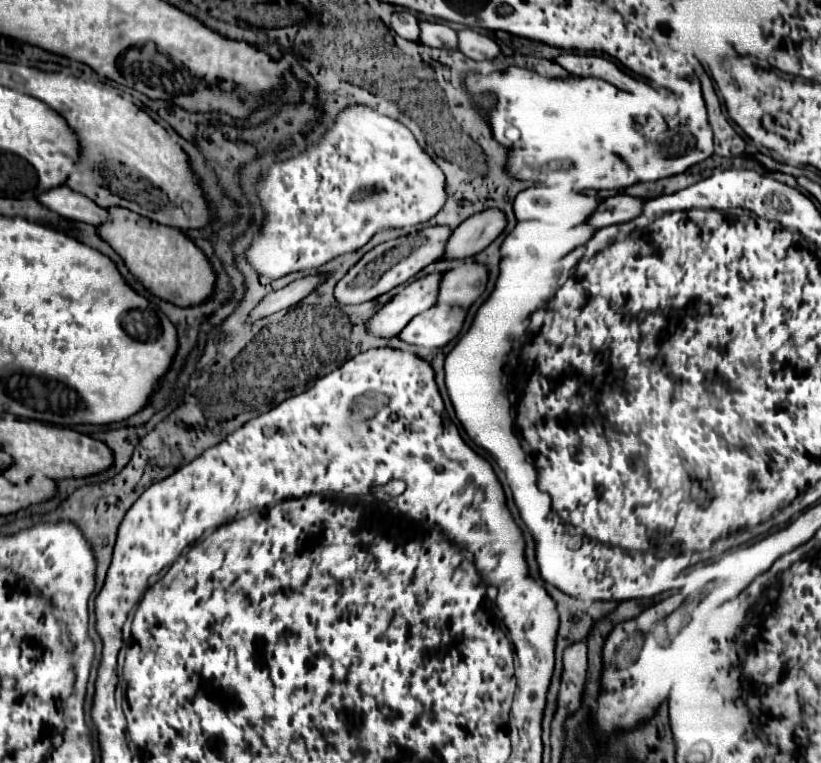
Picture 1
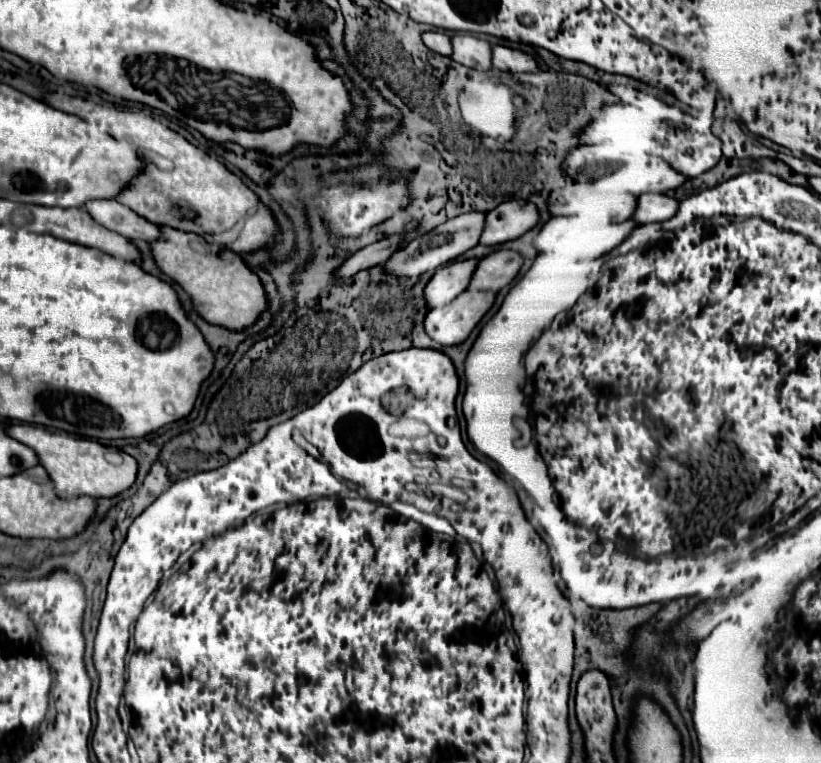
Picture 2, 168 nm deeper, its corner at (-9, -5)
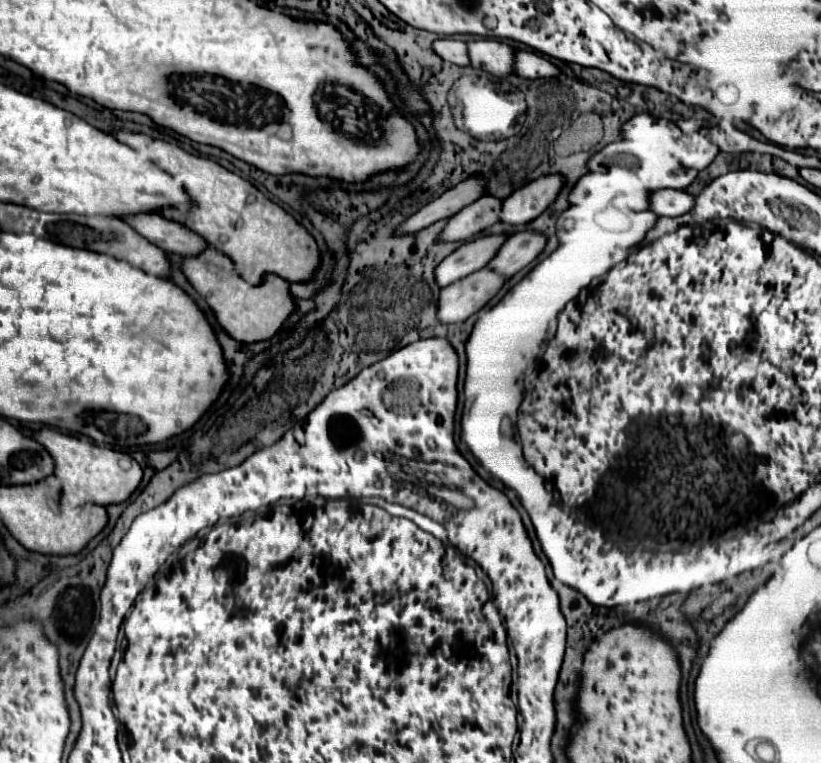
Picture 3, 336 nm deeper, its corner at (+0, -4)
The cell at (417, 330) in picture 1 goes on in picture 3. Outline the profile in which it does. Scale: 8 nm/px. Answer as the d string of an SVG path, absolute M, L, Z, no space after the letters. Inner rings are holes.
M480 269L470 273L462 281L450 283L440 291L438 319L442 323L462 323L470 315L478 313L508 281L510 277L494 273L492 269Z

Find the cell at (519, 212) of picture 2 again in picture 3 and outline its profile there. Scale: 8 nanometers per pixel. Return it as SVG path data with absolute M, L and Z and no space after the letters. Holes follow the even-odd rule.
M550 173L544 177L538 177L536 181L530 181L522 189L514 191L502 207L502 221L510 225L524 225L532 219L536 219L554 199L558 197L566 177L560 173Z

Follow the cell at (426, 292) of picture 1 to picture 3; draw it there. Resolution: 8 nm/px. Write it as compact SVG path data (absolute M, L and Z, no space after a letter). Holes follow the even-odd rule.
M484 235L478 237L474 241L468 241L464 245L460 245L454 253L450 253L438 267L436 267L436 283L440 287L446 287L462 277L466 277L468 273L474 273L482 267L486 267L494 255L498 253L498 249L502 247L502 243L506 241L506 235Z

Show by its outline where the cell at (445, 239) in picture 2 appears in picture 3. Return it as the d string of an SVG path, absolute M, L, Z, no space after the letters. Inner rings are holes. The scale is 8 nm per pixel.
M484 195L466 209L458 211L454 217L450 217L448 225L442 231L444 241L466 241L484 231L486 227L494 225L500 219L502 211L502 199Z

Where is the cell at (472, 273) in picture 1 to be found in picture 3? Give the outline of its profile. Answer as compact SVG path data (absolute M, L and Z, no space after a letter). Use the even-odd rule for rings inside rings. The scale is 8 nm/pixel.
M528 229L528 231L516 233L508 237L508 241L500 247L498 255L490 261L488 267L512 277L528 263L532 263L542 253L544 247L546 247L546 237L540 231Z

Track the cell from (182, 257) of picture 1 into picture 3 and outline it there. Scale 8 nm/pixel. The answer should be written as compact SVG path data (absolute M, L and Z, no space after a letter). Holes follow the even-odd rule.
M186 257L182 271L188 277L188 281L196 287L196 291L210 303L212 311L216 313L218 323L236 341L256 343L256 341L274 337L282 329L282 323L296 309L292 295L290 295L290 283L276 275L264 275L262 285L250 285L250 283L240 281L236 275L226 275L218 271L210 273L206 263L202 263L202 259L198 257Z

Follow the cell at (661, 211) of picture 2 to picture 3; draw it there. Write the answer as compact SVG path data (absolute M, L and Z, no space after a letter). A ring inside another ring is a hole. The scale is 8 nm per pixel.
M658 189L650 197L650 211L664 217L678 217L694 207L694 195L676 189Z

